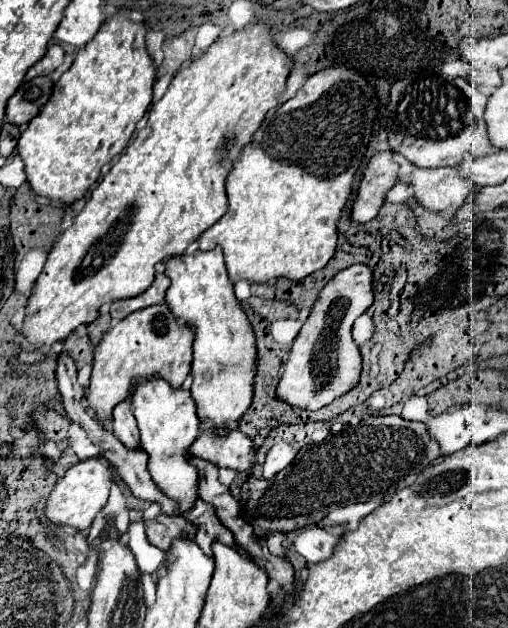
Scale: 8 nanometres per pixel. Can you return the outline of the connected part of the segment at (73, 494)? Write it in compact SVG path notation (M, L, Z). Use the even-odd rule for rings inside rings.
M89 458L85 462L79 462L79 464L71 466L67 470L67 474L51 490L47 504L45 504L45 516L55 526L73 528L73 530L87 530L91 526L93 518L107 504L109 488L111 488L109 466L105 466L99 458Z

